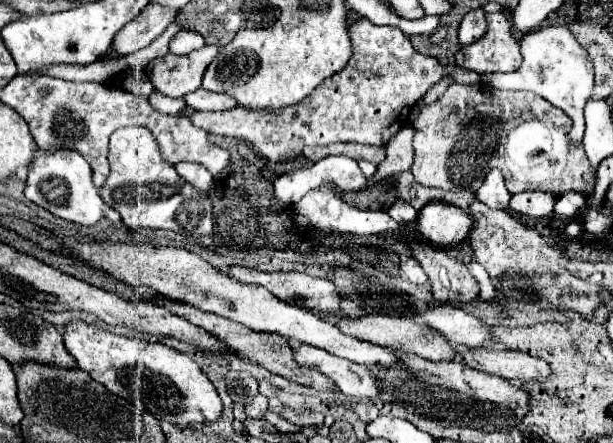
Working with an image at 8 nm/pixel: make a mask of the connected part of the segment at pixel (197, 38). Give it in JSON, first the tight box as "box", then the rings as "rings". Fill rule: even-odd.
{"box":[169,30,205,54],"rings":[[[181,30],[173,36],[171,44],[169,44],[169,50],[175,52],[175,54],[187,54],[187,52],[193,52],[197,48],[201,48],[205,42],[203,42],[203,36],[197,34],[197,32],[189,32],[189,30]]]}

